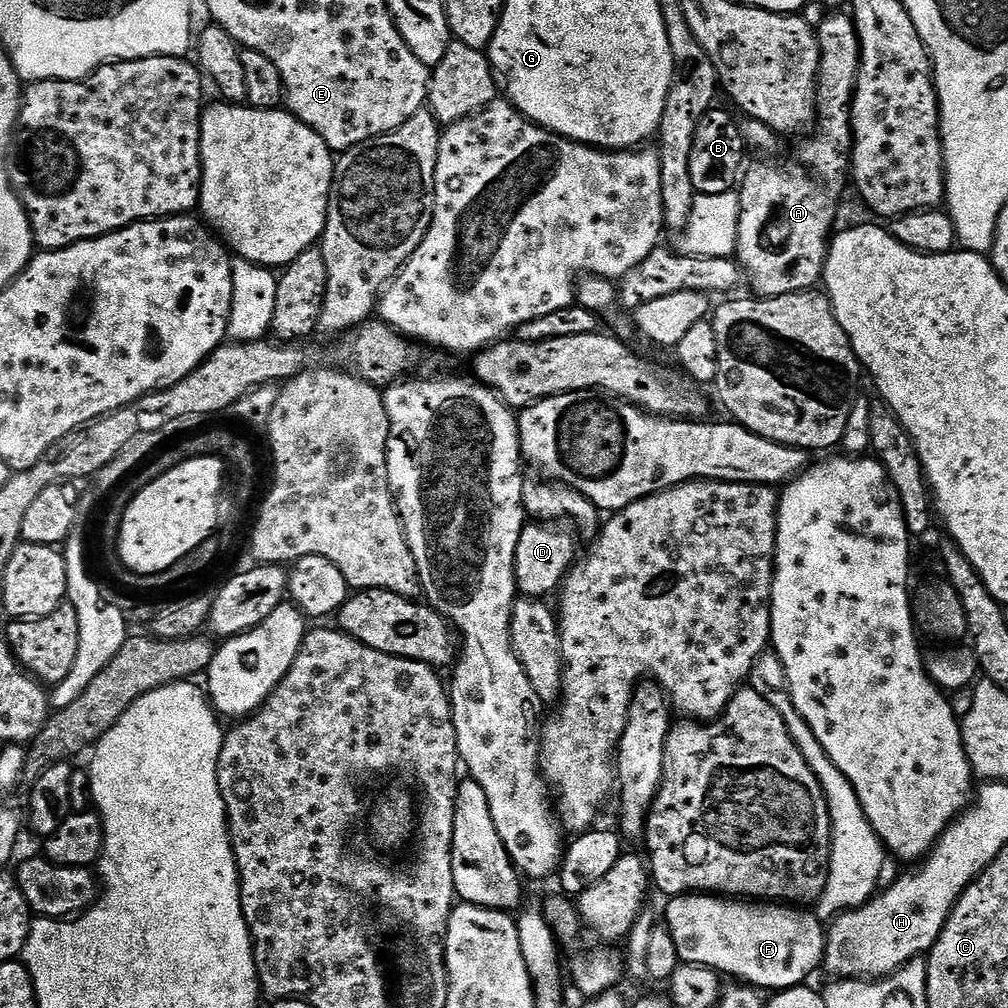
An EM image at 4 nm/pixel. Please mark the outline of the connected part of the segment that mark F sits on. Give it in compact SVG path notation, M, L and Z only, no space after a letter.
M685 894L682 896L673 896L668 903L668 924L666 930L672 935L672 945L676 948L676 953L681 961L686 964L701 964L703 968L710 968L717 974L732 976L737 981L743 982L757 990L772 988L771 990L783 990L786 988L799 988L805 983L804 980L811 974L815 968L821 967L824 959L824 941L826 939L826 928L821 921L817 920L811 911L801 910L796 906L785 906L780 902L741 902L736 898L721 898L716 894Z

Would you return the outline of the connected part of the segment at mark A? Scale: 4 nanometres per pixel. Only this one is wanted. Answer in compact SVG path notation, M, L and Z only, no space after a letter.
M848 14L825 15L820 27L815 29L815 34L820 47L820 75L815 102L818 124L820 120L820 136L806 141L800 156L824 180L811 176L800 164L793 168L779 168L772 164L776 162L760 162L764 164L756 164L752 169L749 167L738 184L740 217L735 259L747 283L748 280L752 283L755 295L760 298L810 292L821 283L830 237L834 232L832 223L836 220L836 207L840 204L844 180L846 184L846 173L850 168L850 156L846 150L852 146L852 90L856 86L856 71L860 68L860 40L856 36L856 26L852 23L851 15Z

